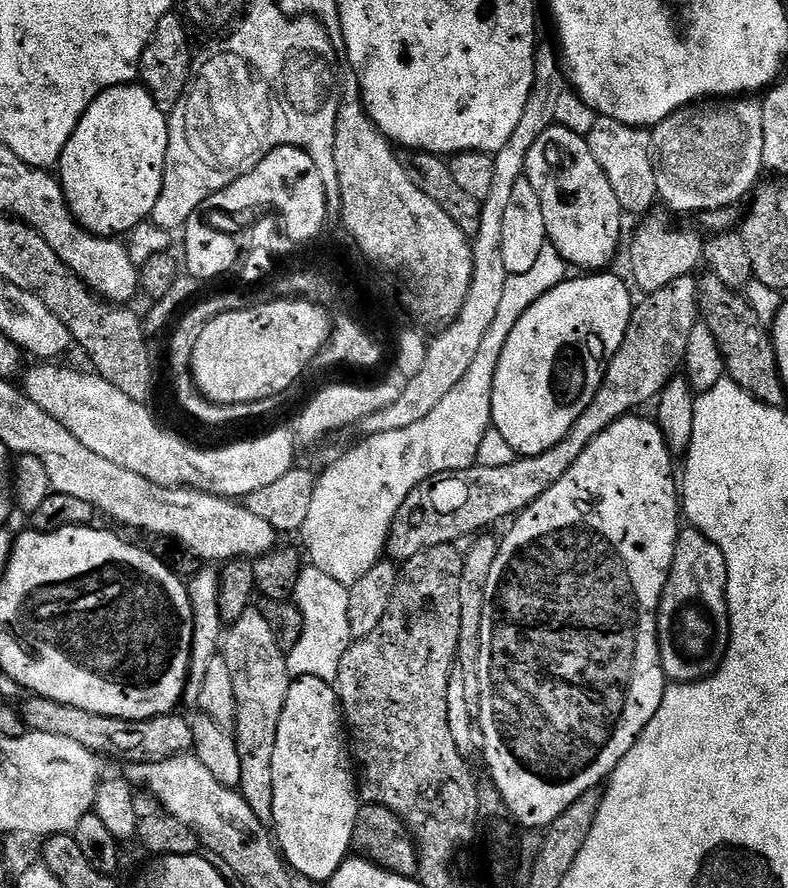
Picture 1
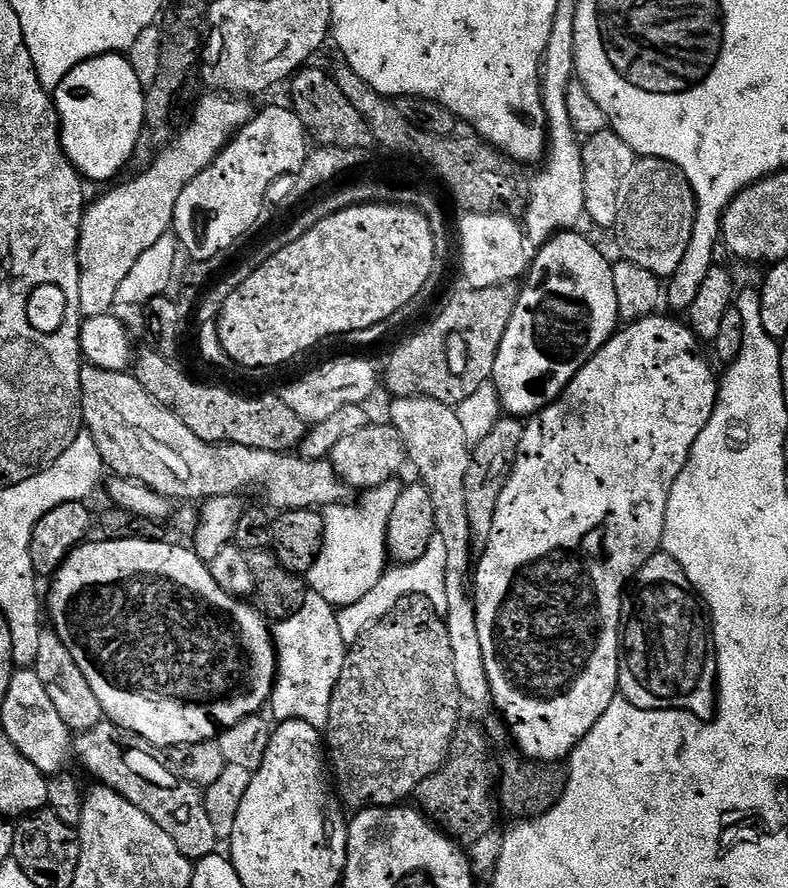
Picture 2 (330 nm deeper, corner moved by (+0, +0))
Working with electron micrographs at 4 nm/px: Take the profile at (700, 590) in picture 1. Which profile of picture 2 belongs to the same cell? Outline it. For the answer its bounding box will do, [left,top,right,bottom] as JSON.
[619,550,718,717]

